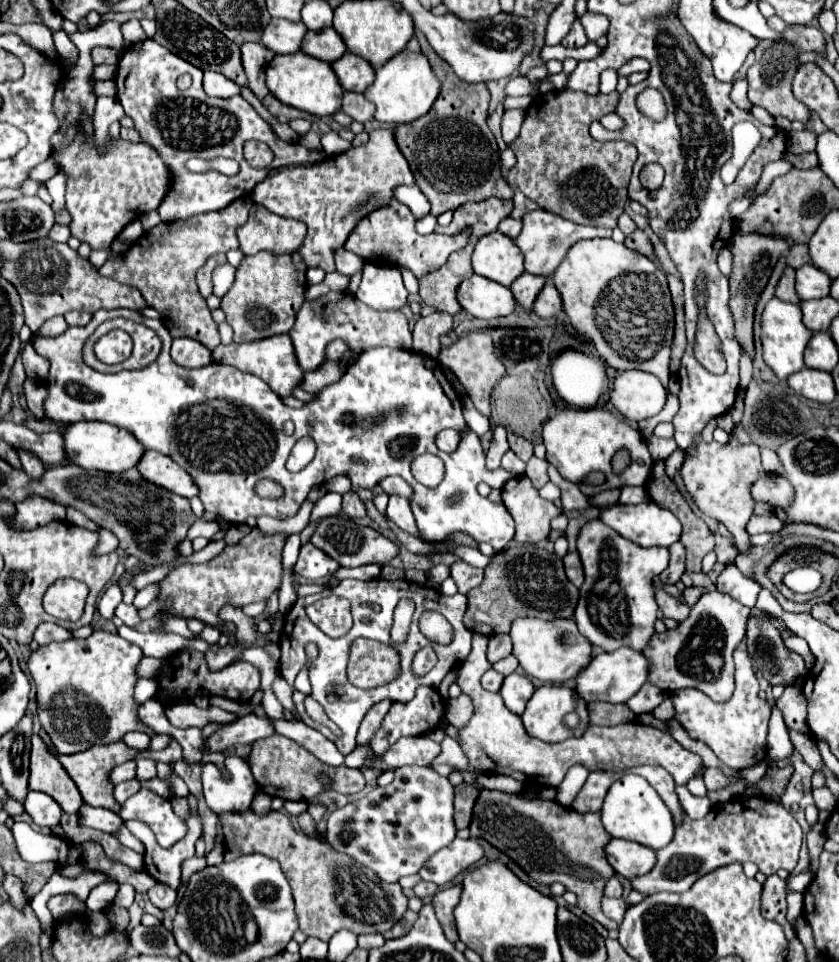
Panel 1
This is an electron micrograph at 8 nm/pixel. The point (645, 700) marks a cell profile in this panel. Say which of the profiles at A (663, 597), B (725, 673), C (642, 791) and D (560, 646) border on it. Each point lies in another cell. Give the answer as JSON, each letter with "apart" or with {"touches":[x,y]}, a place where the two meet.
{"A":"apart","B":{"touches":[657,687]},"C":"apart","D":"apart"}

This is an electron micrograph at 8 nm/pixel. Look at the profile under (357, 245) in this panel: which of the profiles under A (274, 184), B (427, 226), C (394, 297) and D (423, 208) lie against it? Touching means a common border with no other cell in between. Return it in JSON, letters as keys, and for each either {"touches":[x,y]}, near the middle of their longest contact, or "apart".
{"A":{"touches":[365,217]},"B":{"touches":[420,233]},"C":{"touches":[383,265]},"D":{"touches":[407,207]}}

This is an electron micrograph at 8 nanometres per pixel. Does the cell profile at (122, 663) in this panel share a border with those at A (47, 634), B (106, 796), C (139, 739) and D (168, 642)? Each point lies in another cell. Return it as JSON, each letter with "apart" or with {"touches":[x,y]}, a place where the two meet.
{"A":{"touches":[54,641]},"B":{"touches":[89,747]},"C":{"touches":[138,730]},"D":{"touches":[131,642]}}

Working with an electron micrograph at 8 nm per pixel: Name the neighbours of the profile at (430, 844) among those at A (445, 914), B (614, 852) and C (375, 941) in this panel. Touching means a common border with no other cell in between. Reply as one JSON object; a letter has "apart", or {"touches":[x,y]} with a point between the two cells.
{"A":"apart","B":"apart","C":"apart"}

